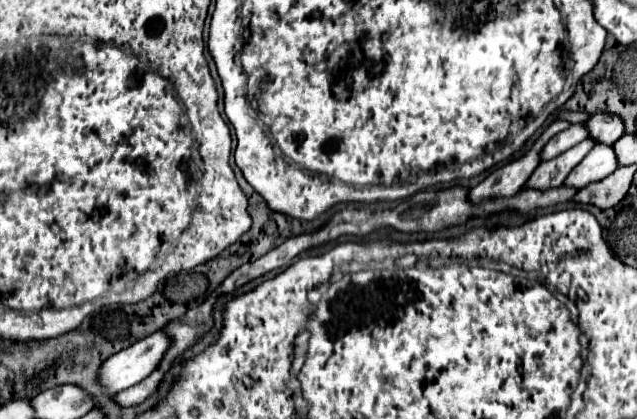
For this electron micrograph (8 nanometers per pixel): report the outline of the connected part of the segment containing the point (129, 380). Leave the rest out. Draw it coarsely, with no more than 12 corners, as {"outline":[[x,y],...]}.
{"outline":[[165,329],[107,359],[99,383],[119,393],[149,377],[167,353]]}

